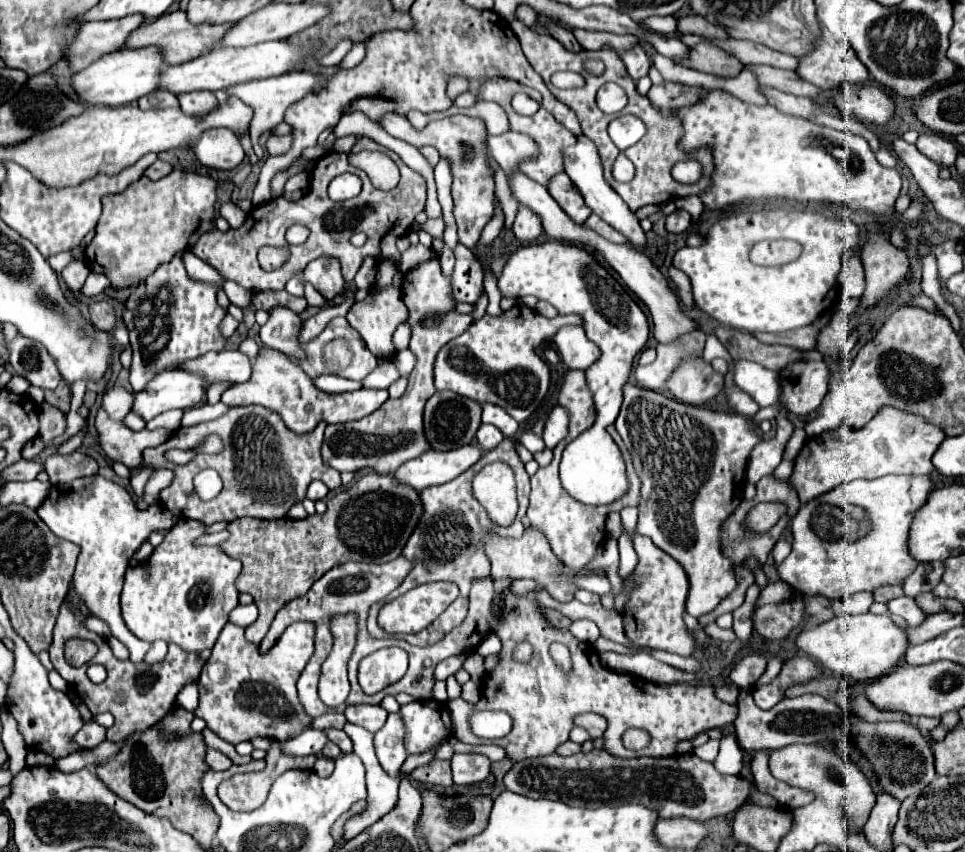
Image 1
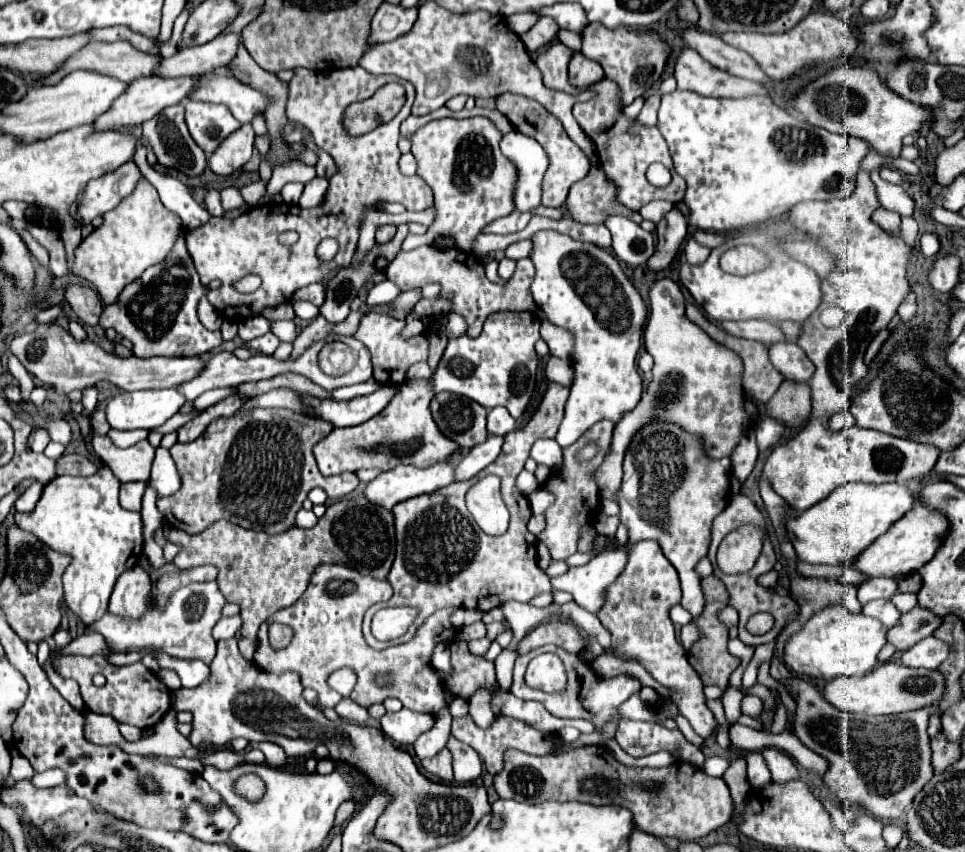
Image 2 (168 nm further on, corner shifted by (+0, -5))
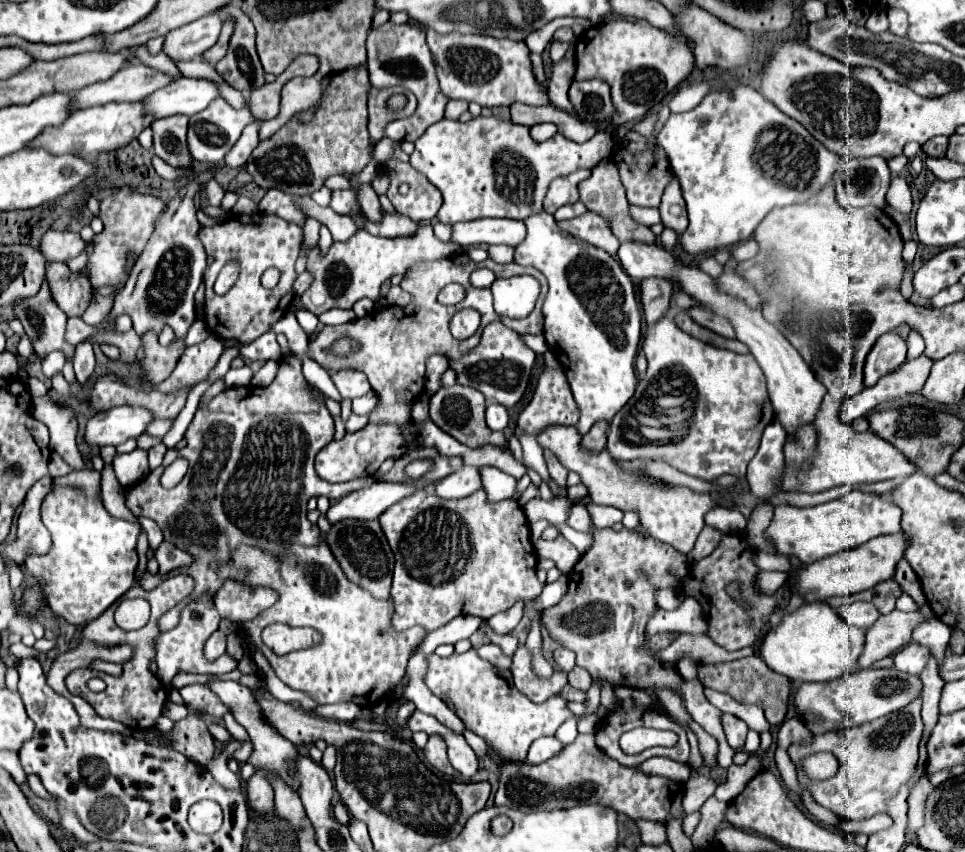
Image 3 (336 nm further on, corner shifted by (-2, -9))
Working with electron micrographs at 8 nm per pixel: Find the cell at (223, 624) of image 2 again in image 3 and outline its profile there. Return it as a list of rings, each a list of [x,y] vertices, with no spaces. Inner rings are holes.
[[[216,630],[204,644],[204,656],[206,660],[216,660],[226,652],[226,634],[222,630]]]

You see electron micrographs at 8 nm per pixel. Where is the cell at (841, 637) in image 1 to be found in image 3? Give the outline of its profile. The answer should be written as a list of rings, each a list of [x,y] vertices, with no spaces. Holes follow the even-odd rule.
[[[818,602],[818,604],[802,604],[798,610],[784,614],[780,624],[768,628],[768,632],[760,642],[758,652],[768,668],[794,682],[826,682],[836,680],[838,676],[844,676],[848,670],[852,670],[862,654],[862,648],[864,648],[864,630],[846,624],[834,608],[830,608],[824,602]]]

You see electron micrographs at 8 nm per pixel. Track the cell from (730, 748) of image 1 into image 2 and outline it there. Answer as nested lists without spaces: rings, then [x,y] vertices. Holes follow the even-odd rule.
[[[710,756],[710,758],[706,758],[706,762],[702,764],[702,770],[704,770],[706,774],[710,774],[710,776],[722,776],[722,774],[726,772],[728,764],[730,764],[730,762],[728,762],[726,758]]]

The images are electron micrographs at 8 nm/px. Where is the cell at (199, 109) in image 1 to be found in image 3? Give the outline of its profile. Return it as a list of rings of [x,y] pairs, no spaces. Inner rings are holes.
[[[224,98],[212,100],[212,104],[206,110],[202,110],[202,112],[198,112],[190,118],[190,124],[188,124],[188,150],[192,152],[192,160],[206,162],[206,164],[222,162],[224,156],[232,150],[232,146],[240,138],[244,126],[254,122],[254,120],[256,118],[248,110],[236,110]]]

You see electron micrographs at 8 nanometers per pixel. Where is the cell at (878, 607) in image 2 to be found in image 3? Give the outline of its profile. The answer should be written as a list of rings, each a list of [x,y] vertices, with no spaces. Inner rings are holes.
[[[852,602],[848,606],[840,606],[838,614],[854,628],[870,628],[880,616],[878,608],[868,602]]]

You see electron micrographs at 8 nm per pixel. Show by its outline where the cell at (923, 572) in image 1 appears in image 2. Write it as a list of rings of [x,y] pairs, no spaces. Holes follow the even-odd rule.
[[[906,592],[906,594],[894,594],[892,602],[900,612],[910,612],[910,608],[914,608],[918,604],[918,598],[916,598],[916,594]]]

